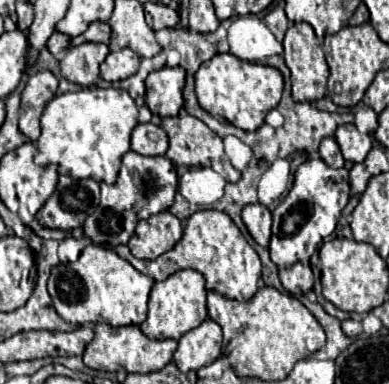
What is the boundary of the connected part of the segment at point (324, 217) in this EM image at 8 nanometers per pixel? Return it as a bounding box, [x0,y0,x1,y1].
[270,159,350,269]

